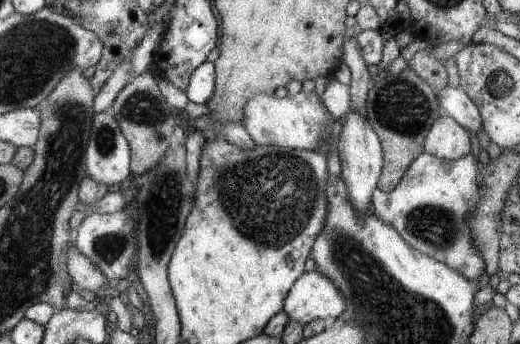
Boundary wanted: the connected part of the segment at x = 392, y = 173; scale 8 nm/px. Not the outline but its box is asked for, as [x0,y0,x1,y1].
[365,64,444,192]

